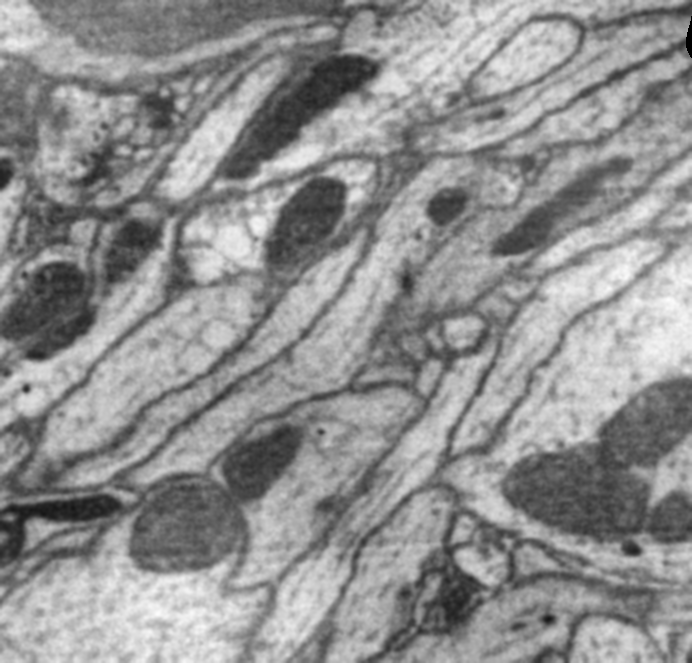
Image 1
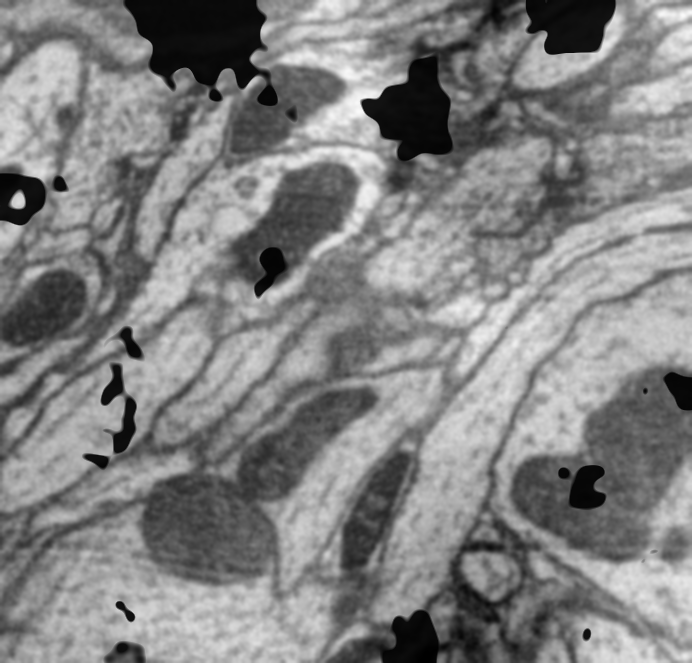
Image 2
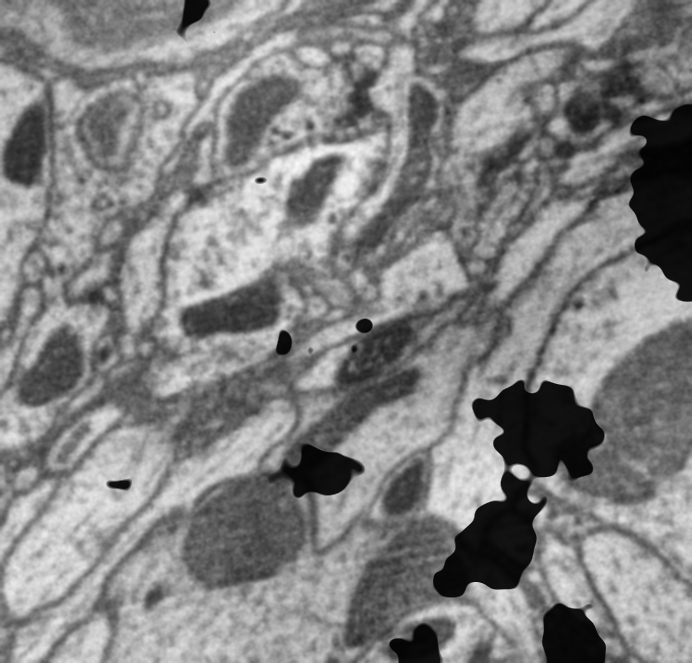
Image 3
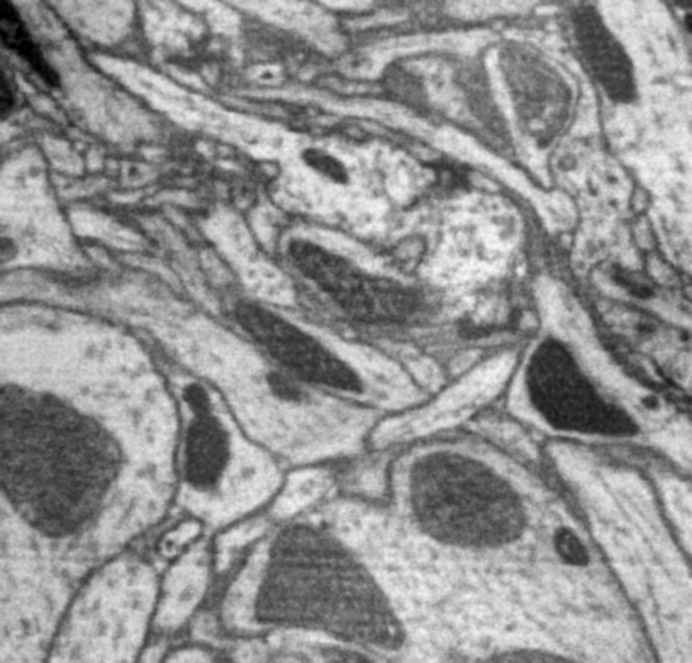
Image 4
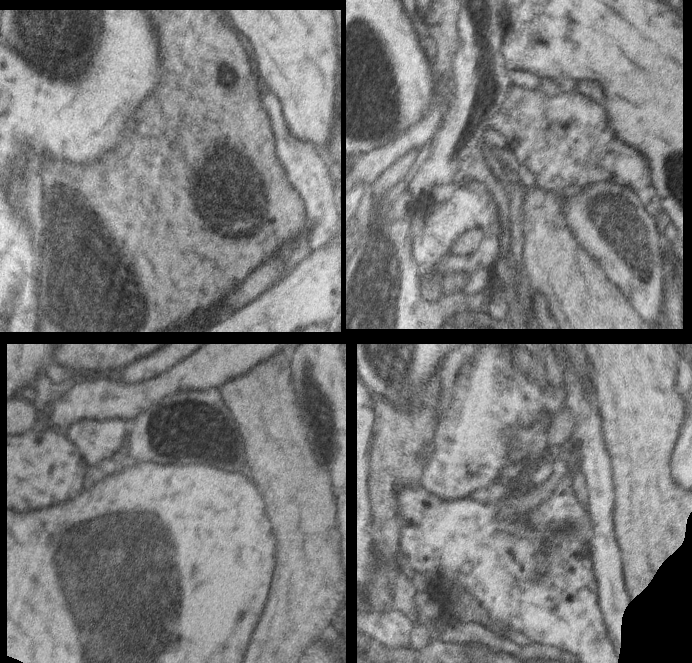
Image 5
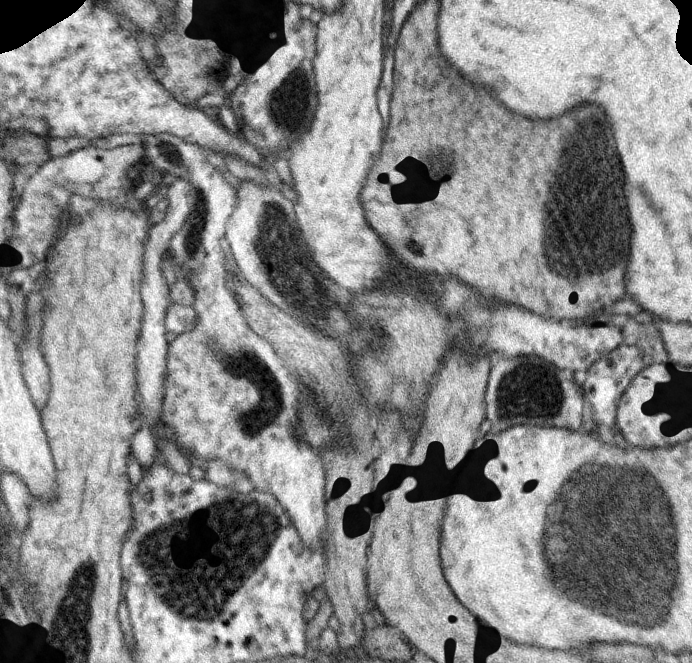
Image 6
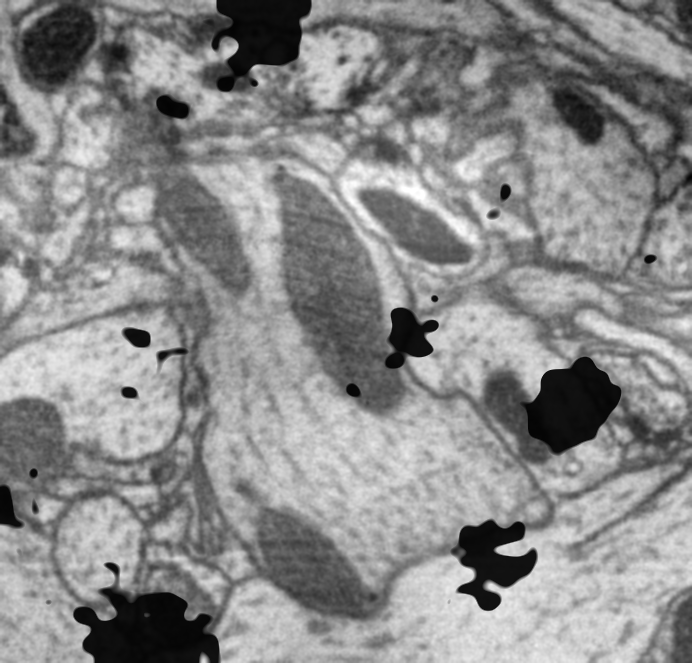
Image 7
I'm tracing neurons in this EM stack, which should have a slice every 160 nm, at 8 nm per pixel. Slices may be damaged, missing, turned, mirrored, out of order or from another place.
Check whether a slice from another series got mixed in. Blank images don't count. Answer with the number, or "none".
none

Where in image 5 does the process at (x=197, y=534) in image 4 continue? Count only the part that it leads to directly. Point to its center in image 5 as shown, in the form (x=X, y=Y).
(x=96, y=441)

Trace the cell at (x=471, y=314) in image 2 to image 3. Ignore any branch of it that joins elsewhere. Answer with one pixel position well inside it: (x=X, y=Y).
(x=418, y=286)

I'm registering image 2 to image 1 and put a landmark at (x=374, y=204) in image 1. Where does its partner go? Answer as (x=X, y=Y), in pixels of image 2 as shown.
(x=386, y=201)

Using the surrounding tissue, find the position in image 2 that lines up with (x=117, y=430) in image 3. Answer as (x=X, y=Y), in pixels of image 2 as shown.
(x=99, y=378)

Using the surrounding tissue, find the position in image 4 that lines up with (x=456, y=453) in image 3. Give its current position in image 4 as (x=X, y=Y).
(x=258, y=470)

